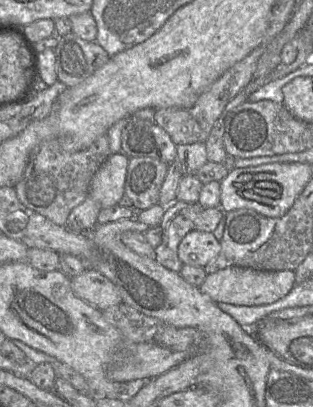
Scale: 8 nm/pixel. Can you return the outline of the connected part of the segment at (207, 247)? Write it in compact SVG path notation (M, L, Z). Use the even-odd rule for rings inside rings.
M191 230L178 246L178 257L184 265L204 267L219 254L221 242L213 232Z

